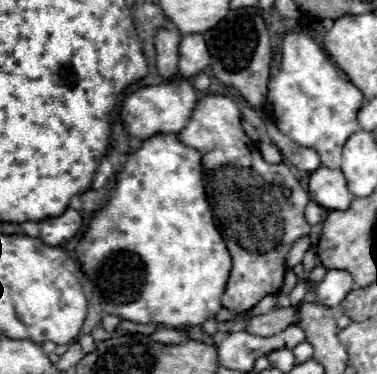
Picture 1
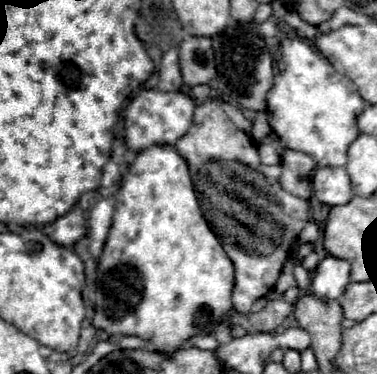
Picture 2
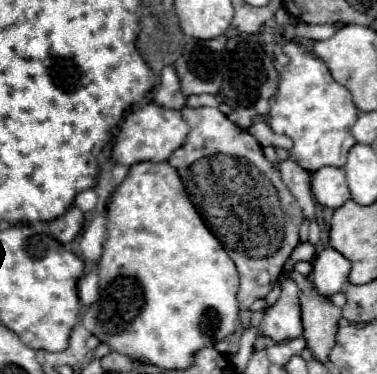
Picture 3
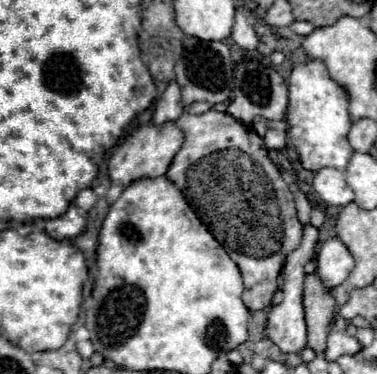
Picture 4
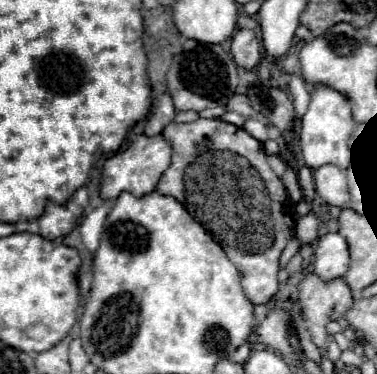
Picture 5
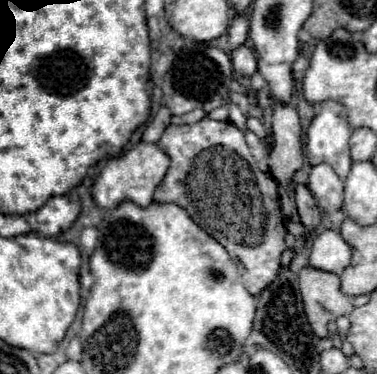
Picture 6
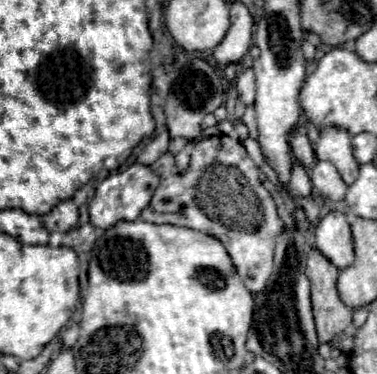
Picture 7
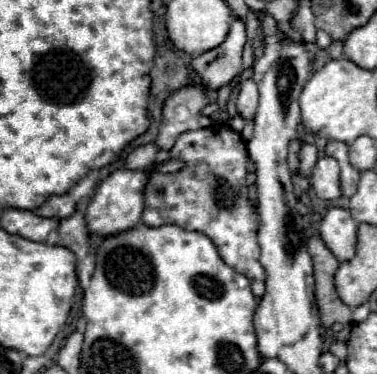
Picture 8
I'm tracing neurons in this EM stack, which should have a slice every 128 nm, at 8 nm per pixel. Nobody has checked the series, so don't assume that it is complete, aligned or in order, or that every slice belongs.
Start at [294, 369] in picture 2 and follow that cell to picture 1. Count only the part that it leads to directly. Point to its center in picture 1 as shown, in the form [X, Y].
[282, 359]

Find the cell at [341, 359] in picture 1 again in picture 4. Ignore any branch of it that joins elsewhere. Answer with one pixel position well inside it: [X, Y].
[319, 305]

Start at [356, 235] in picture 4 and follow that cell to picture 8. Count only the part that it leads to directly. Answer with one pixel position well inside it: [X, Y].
[376, 262]

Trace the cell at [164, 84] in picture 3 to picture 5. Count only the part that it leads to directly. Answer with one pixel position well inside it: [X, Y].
[164, 113]

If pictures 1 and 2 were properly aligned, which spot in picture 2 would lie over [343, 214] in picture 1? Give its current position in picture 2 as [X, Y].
[342, 208]

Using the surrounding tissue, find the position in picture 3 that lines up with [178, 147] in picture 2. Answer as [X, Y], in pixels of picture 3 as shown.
[177, 149]

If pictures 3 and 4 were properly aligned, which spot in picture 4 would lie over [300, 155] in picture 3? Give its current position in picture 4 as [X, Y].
[301, 155]

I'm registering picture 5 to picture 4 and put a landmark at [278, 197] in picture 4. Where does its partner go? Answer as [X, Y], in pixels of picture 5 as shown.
[275, 199]

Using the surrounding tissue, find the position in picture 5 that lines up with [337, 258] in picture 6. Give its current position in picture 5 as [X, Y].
[340, 254]

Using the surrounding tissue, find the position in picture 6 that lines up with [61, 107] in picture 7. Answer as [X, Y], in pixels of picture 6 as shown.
[61, 101]

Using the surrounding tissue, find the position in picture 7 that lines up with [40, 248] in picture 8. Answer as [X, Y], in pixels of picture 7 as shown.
[46, 251]

